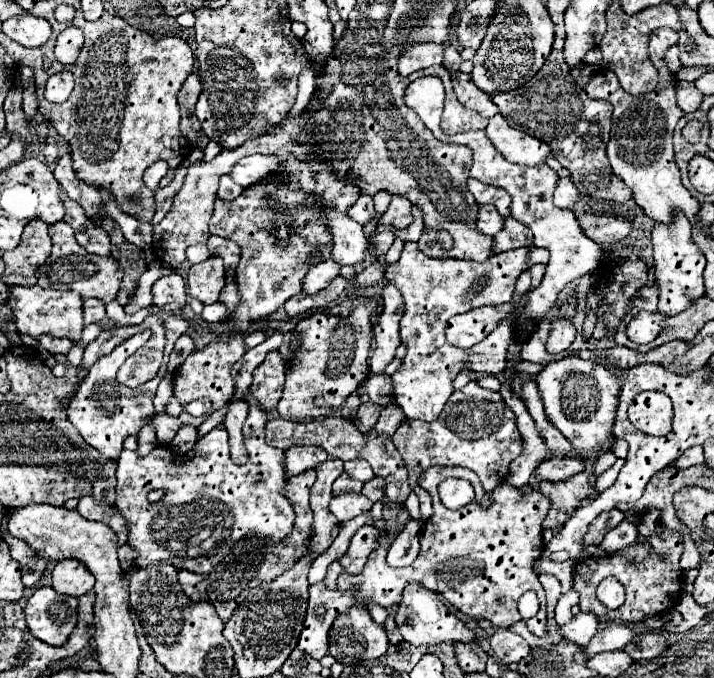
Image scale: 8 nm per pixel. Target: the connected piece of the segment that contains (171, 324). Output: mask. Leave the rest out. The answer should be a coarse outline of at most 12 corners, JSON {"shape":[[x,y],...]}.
{"shape":[[171,315],[165,318],[167,345],[171,353],[175,341],[187,331],[189,321]]}

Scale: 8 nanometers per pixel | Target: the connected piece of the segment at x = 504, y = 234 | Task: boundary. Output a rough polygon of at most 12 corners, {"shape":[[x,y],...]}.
{"shape":[[507,217],[493,235],[495,253],[533,243],[531,231]]}

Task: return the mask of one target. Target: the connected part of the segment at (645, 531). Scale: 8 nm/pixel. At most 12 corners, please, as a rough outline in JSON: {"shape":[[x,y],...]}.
{"shape":[[657,511],[649,513],[637,525],[643,537],[655,531]]}

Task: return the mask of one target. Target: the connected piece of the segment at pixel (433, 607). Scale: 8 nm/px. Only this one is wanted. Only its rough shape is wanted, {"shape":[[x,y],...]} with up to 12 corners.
{"shape":[[405,587],[395,611],[403,641],[475,641],[437,593]]}

